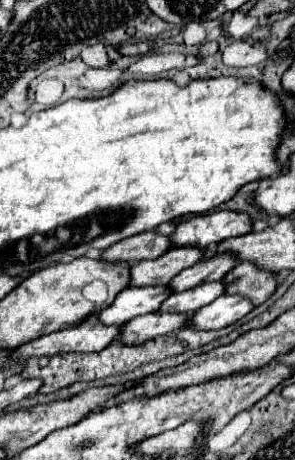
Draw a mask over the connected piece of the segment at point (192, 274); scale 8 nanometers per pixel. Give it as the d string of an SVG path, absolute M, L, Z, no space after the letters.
M222 254L204 262L198 262L196 266L182 270L180 274L176 274L176 278L172 278L172 282L168 284L168 288L172 292L184 292L188 288L194 288L202 282L212 282L212 280L220 280L228 270L232 270L236 266L236 260L230 254Z

